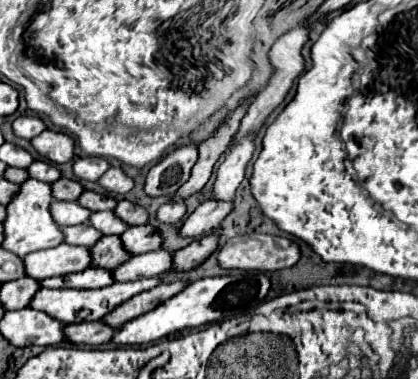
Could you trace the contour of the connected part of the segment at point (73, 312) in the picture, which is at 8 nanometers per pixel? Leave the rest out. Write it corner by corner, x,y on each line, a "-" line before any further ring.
145,278
145,280
135,280
135,282
115,282
111,286
105,286
105,288
99,288
99,290
47,290
47,288
41,288
29,302
29,308
33,310
39,310
39,312
45,312
49,314
51,318
63,322
63,324
71,324
71,322
85,322
85,320
101,320
107,312
99,312
99,314
93,314
95,310
113,310
117,308
119,304
123,304
125,300
129,300
131,296
143,292
143,290
149,290
153,286
157,286
161,280
159,278

